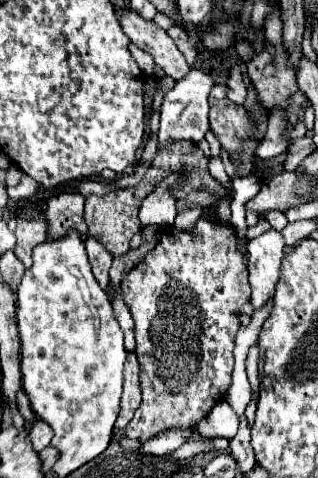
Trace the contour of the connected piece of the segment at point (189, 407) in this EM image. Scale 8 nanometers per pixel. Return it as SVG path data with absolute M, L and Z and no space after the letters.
M199 218L197 226L189 232L171 228L143 262L125 274L121 292L135 320L135 352L141 366L143 390L143 402L125 428L129 438L147 442L159 432L171 428L189 430L197 426L219 400L223 400L231 386L233 340L241 326L241 306L251 300L247 276L249 270L245 266L245 256L237 250L233 228L207 218Z

